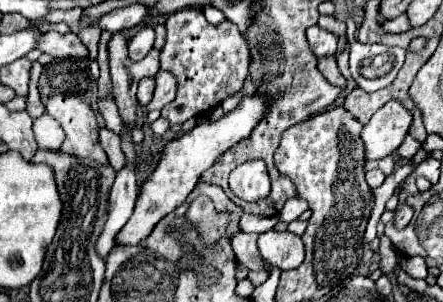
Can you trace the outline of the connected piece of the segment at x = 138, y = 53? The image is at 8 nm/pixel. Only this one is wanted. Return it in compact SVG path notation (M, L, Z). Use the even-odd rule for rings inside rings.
M143 26L131 40L129 40L129 58L131 60L143 60L147 52L153 48L155 32L151 26Z

